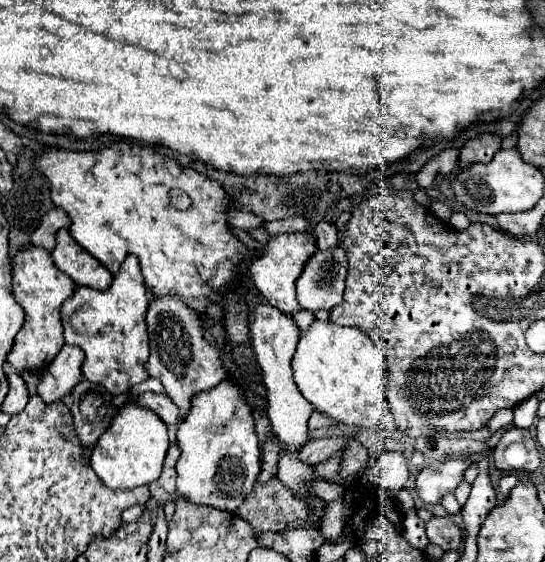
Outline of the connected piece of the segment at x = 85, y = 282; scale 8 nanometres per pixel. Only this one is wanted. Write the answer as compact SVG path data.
M61 229L57 233L57 245L51 251L51 257L55 267L69 275L75 281L75 285L105 291L113 283L111 271L107 271L91 253L87 253L69 235L67 229Z

